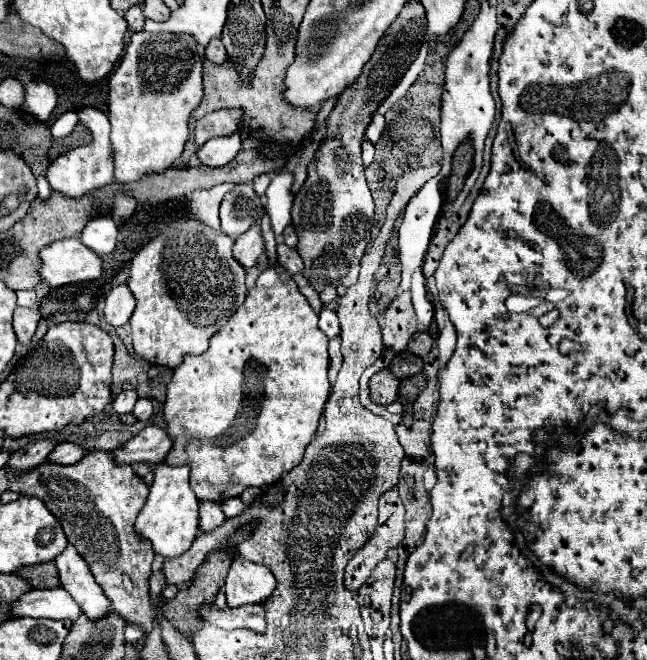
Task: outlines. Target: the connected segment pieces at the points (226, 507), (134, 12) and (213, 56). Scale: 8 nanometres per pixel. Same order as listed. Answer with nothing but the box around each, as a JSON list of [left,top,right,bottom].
[[222,498,244,520],[124,6,146,32],[206,38,228,64]]

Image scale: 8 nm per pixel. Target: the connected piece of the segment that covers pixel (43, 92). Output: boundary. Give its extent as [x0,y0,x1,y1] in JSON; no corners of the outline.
[16,70,56,122]

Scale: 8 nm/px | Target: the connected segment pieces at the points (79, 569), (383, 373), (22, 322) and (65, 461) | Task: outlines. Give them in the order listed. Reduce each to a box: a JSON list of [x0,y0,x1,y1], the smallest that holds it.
[[54,544,112,620],[370,370,398,404],[14,308,40,344],[46,442,84,466]]

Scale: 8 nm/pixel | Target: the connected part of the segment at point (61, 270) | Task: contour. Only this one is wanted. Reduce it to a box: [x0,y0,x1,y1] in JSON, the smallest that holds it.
[40,238,102,286]

